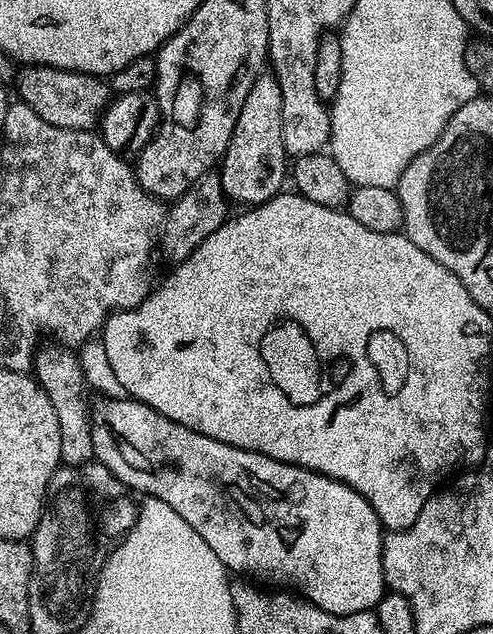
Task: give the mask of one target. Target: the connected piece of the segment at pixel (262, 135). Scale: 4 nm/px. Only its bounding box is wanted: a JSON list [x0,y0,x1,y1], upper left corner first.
[220,72,288,207]

